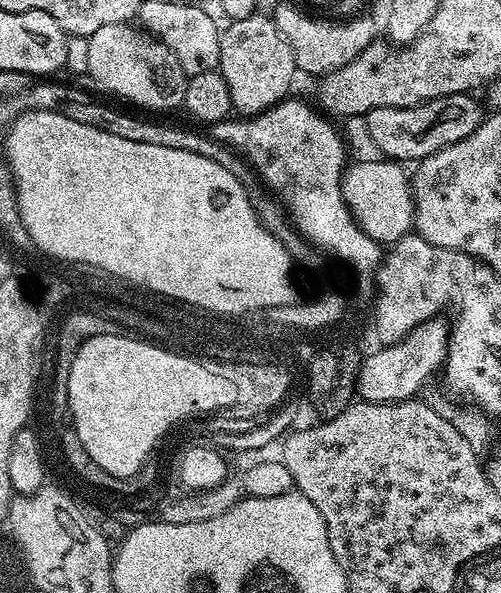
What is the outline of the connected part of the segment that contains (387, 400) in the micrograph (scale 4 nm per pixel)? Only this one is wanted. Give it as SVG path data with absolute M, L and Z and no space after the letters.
M433 318L422 322L397 344L377 347L377 352L366 355L359 363L357 390L359 399L369 404L393 404L411 400L424 388L424 383L445 367L448 359L450 324L444 318Z

